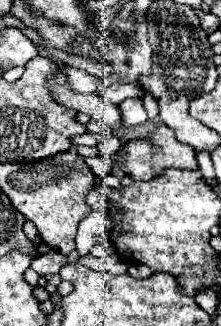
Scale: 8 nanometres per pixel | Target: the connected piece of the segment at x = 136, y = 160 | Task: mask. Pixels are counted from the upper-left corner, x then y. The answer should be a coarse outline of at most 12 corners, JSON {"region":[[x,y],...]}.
{"region":[[166,125],[130,141],[126,173],[154,179],[164,169],[198,169],[194,149]]}

